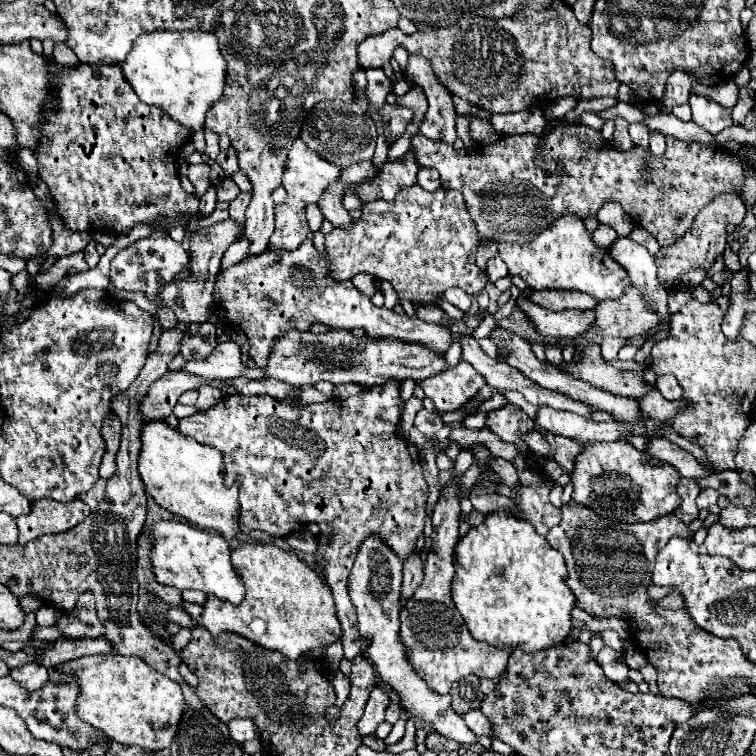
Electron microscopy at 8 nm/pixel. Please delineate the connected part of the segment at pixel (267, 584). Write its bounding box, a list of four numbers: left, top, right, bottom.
[200,541,342,659]

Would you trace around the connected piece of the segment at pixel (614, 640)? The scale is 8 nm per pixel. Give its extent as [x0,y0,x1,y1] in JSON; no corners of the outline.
[600,631,622,651]

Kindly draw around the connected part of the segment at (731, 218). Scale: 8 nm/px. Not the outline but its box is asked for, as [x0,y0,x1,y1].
[656,195,746,285]

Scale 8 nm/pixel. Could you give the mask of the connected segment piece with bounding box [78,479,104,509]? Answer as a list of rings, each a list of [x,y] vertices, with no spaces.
[[[98,479],[94,487],[90,487],[84,495],[78,495],[78,497],[94,509],[94,507],[102,501],[102,497],[104,497],[104,481],[102,481],[102,479]]]

